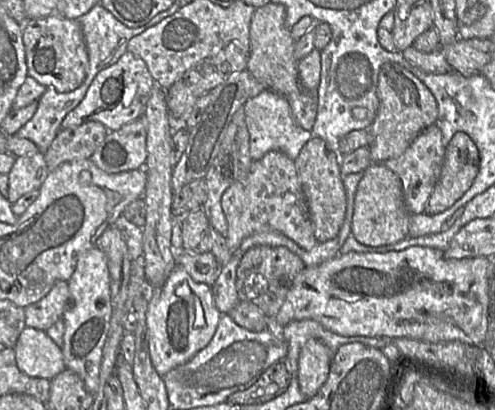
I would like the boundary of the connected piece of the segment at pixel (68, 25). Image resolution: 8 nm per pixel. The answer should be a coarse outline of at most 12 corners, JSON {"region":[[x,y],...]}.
{"region":[[28,19],[28,76],[58,92],[89,70],[78,20]]}

